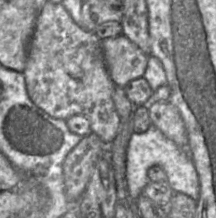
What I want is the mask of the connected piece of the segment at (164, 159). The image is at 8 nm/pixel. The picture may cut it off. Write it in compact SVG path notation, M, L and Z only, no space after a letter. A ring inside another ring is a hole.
M153 124L144 133L133 133L126 151L126 182L129 195L137 200L149 183L148 170L158 165L164 169L167 182L174 192L188 195L195 201L199 198L199 178L194 163L187 149L182 149L168 139Z

